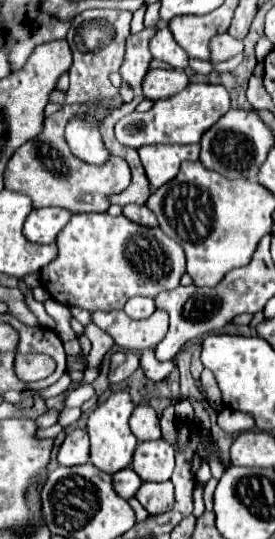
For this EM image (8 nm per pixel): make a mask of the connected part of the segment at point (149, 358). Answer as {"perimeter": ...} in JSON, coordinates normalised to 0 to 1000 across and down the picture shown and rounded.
{"perimeter":[[[527,647],[516,651],[509,681],[538,703],[571,709],[611,698],[633,685],[636,675],[582,673],[564,664],[560,647]]]}

